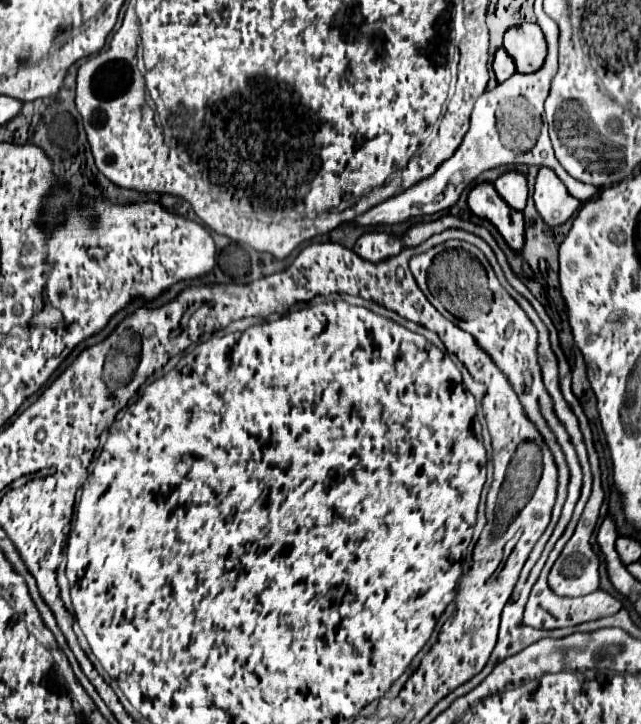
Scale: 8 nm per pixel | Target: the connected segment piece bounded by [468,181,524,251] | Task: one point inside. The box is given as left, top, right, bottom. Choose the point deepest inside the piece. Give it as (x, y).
(482, 200)

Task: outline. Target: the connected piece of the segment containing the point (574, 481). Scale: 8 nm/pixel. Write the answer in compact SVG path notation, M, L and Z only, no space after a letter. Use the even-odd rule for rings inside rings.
M578 459L568 461L568 467L570 467L570 485L568 485L568 499L566 499L566 503L576 505L578 493L580 493L580 487L582 487L582 467L580 467Z

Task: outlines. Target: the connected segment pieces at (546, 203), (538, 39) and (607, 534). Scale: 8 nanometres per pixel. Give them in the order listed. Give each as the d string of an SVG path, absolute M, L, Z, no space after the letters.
M540 167L538 171L536 187L534 187L534 203L540 217L550 227L566 223L582 205L582 201L578 201L576 197L570 197L560 177L546 167Z
M522 23L504 33L504 49L514 59L516 71L532 73L544 63L546 39L536 23Z
M608 515L608 517L602 521L600 531L598 531L598 545L600 545L600 549L602 549L602 553L604 553L606 557L614 557L614 553L616 553L616 549L614 549L616 537L618 537L616 523L614 523L614 519Z

